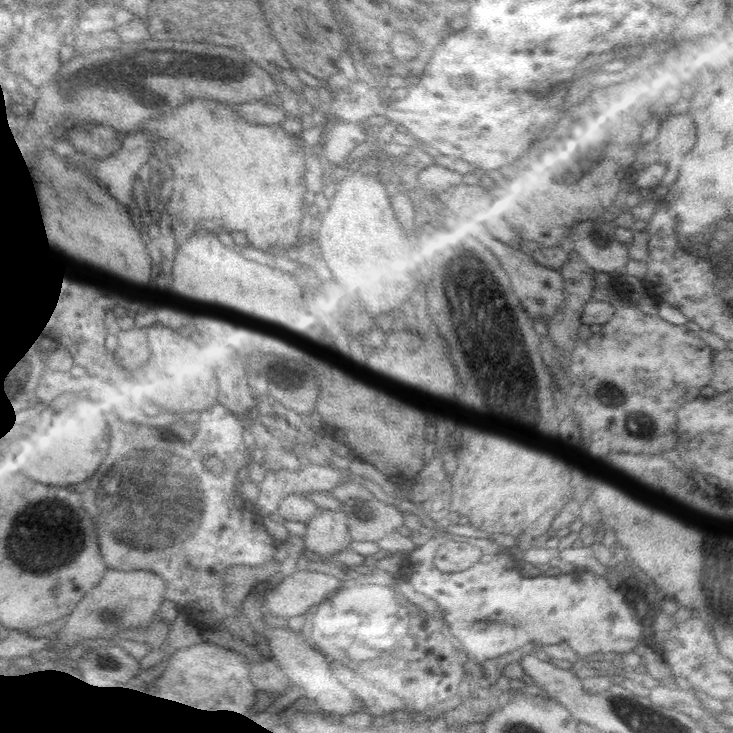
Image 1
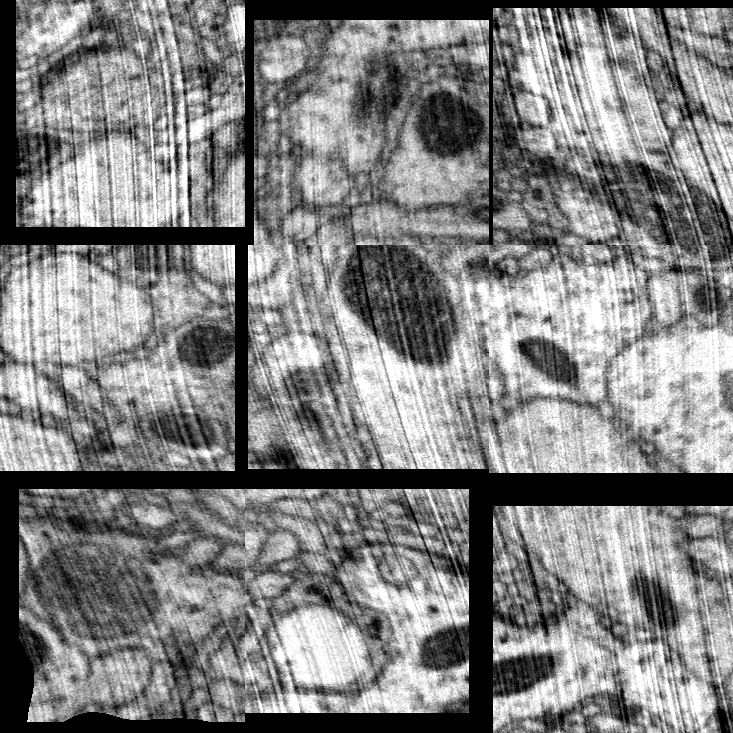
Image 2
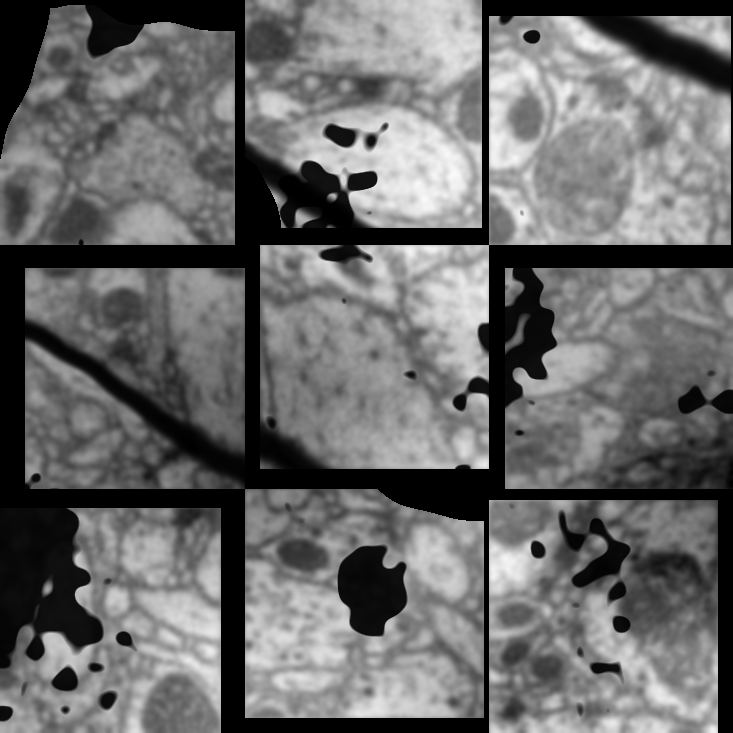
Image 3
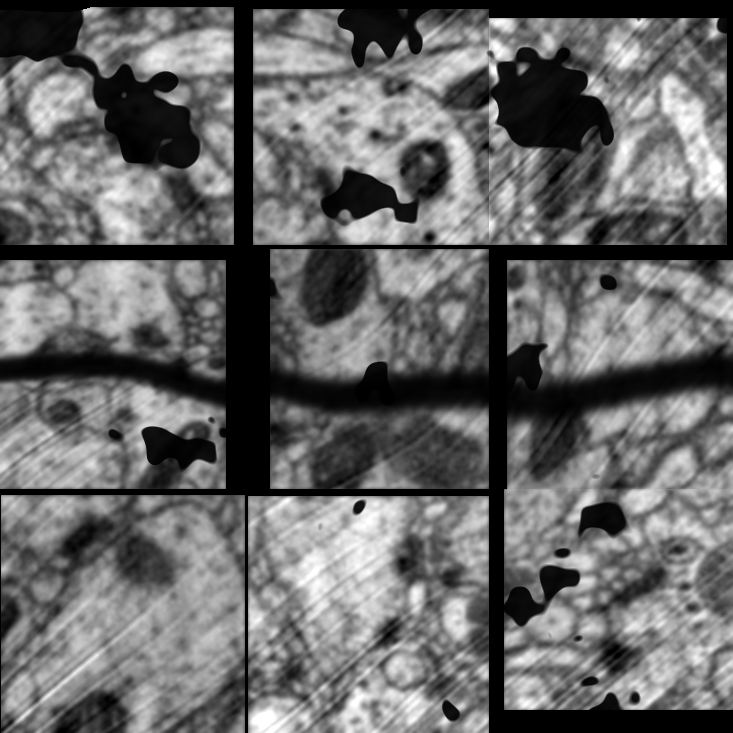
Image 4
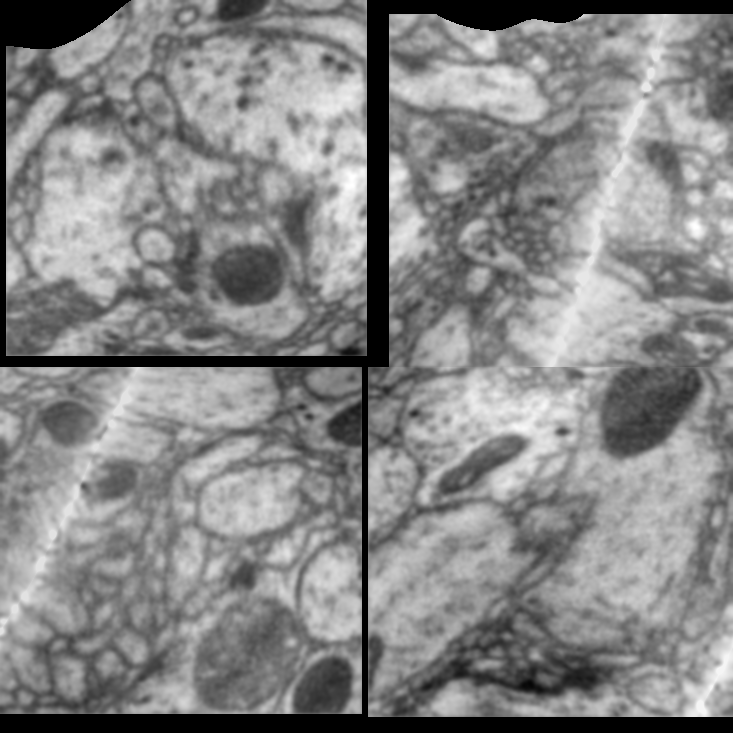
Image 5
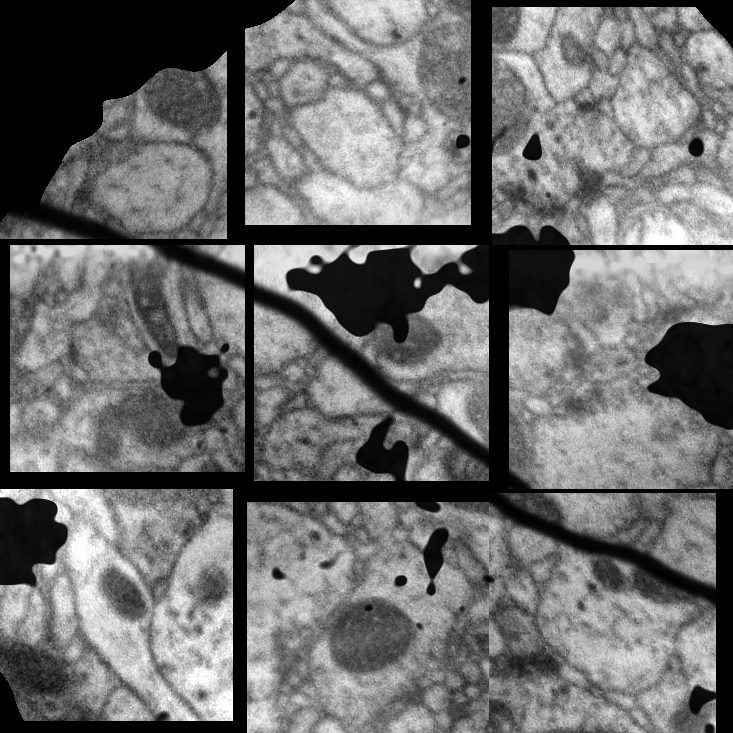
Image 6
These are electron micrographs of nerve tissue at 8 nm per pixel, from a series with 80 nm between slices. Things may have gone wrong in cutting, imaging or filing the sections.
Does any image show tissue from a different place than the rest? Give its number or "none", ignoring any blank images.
none

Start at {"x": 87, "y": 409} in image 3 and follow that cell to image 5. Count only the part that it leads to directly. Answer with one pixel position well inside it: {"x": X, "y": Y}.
{"x": 69, "y": 674}

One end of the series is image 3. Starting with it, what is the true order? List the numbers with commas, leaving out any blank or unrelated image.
3, 2, 5, 1, 6, 4

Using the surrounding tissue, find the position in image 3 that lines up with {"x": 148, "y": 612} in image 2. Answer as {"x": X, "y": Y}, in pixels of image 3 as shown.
{"x": 614, "y": 218}

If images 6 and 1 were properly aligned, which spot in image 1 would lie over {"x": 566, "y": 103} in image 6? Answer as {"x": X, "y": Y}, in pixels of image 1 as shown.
{"x": 170, "y": 593}

